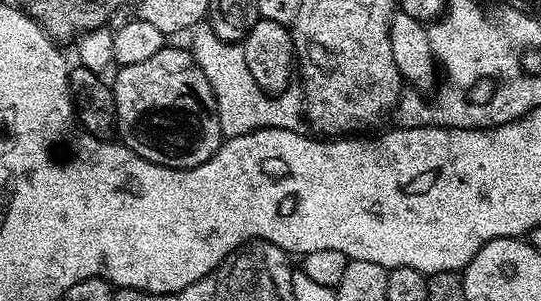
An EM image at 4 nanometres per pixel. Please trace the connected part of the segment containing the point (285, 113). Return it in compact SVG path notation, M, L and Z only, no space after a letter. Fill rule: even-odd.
M212 27L194 28L191 36L193 58L195 63L199 63L199 71L207 75L207 83L211 83L217 118L226 138L238 137L252 129L297 129L302 124L303 93L300 88L290 87L279 95L267 94L261 90L259 83L255 83L255 79L251 79L251 71L247 71L247 59L240 44L219 39Z

